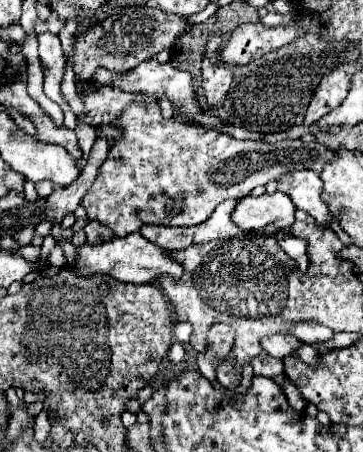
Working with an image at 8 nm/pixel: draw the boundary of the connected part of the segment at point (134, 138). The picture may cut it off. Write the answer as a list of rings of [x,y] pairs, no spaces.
[[[159,102],[143,106],[131,104],[119,118],[115,118],[111,124],[99,126],[97,130],[107,138],[109,154],[91,190],[87,190],[83,196],[81,206],[87,210],[87,220],[99,220],[101,224],[109,226],[115,236],[139,232],[141,224],[197,226],[205,222],[213,214],[215,206],[223,200],[239,200],[255,186],[277,180],[279,176],[287,174],[287,170],[315,170],[319,174],[327,162],[335,160],[335,152],[329,146],[323,146],[319,140],[281,140],[275,144],[235,140],[229,134],[183,124],[175,118],[163,118]]]

